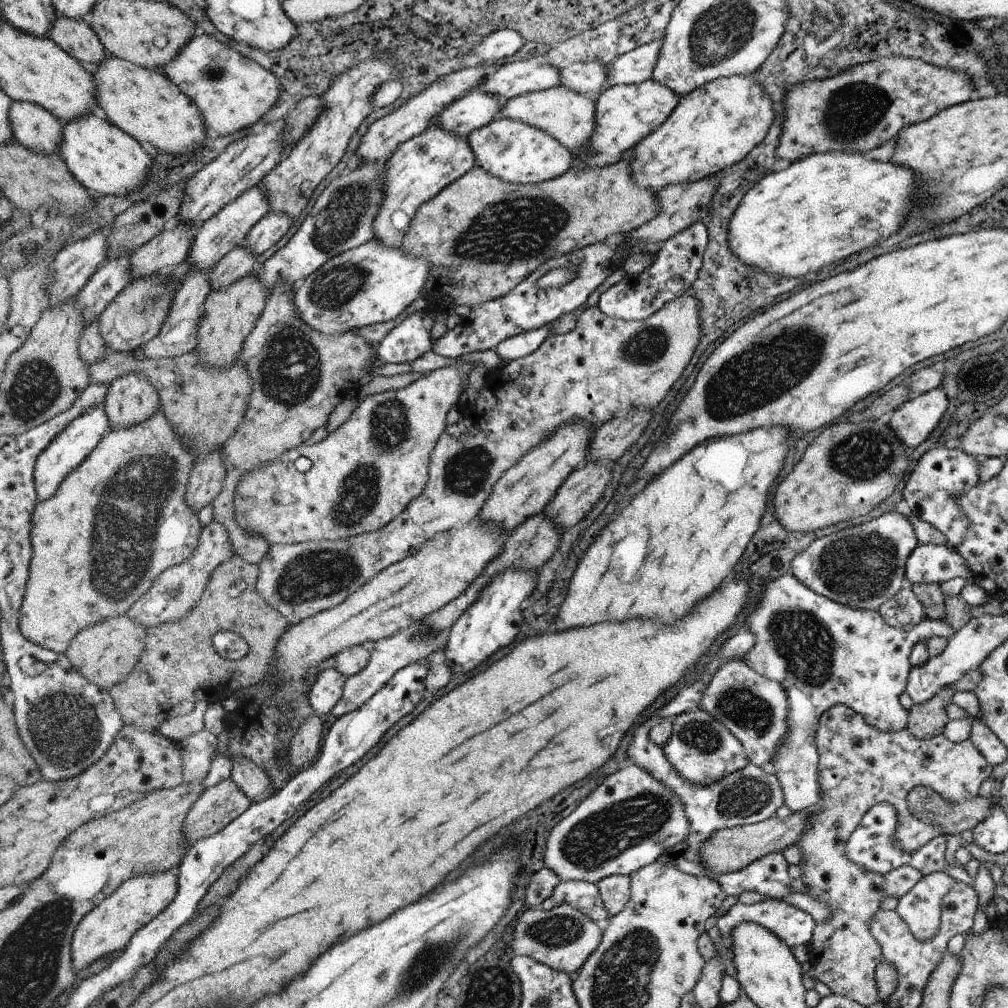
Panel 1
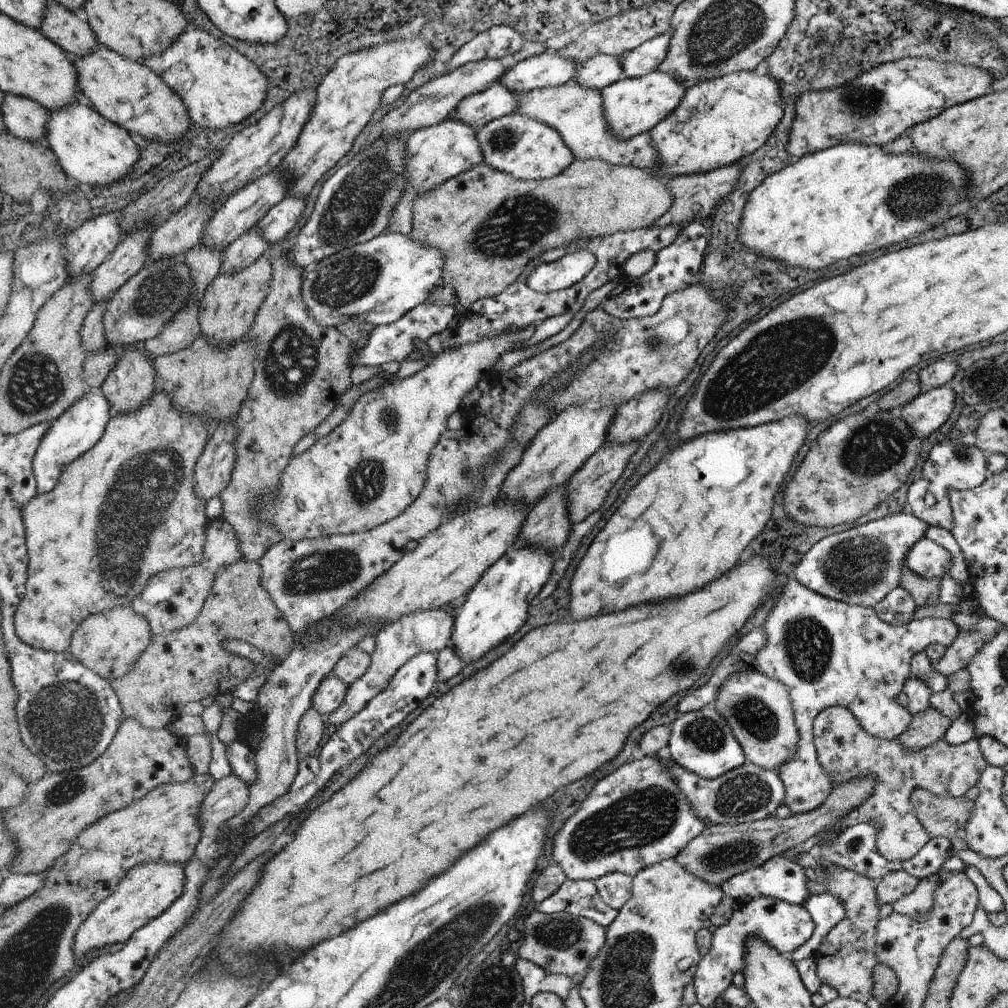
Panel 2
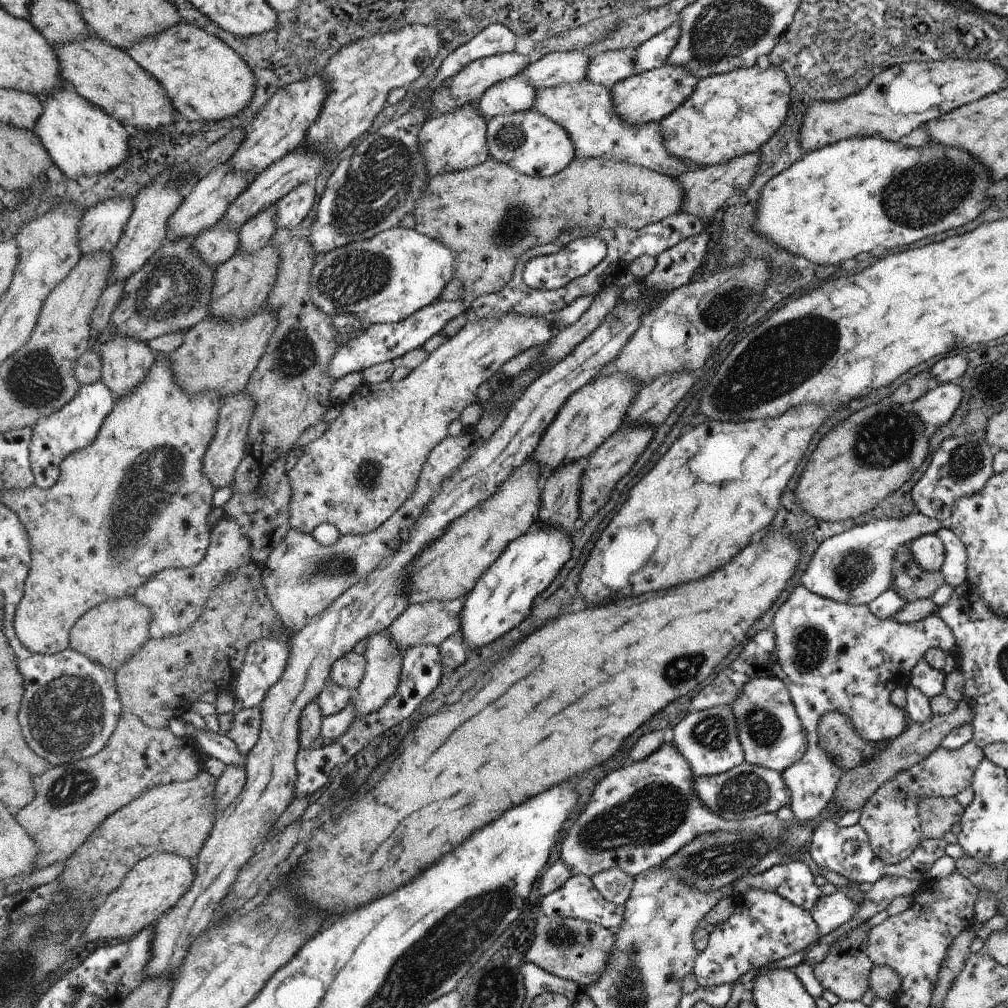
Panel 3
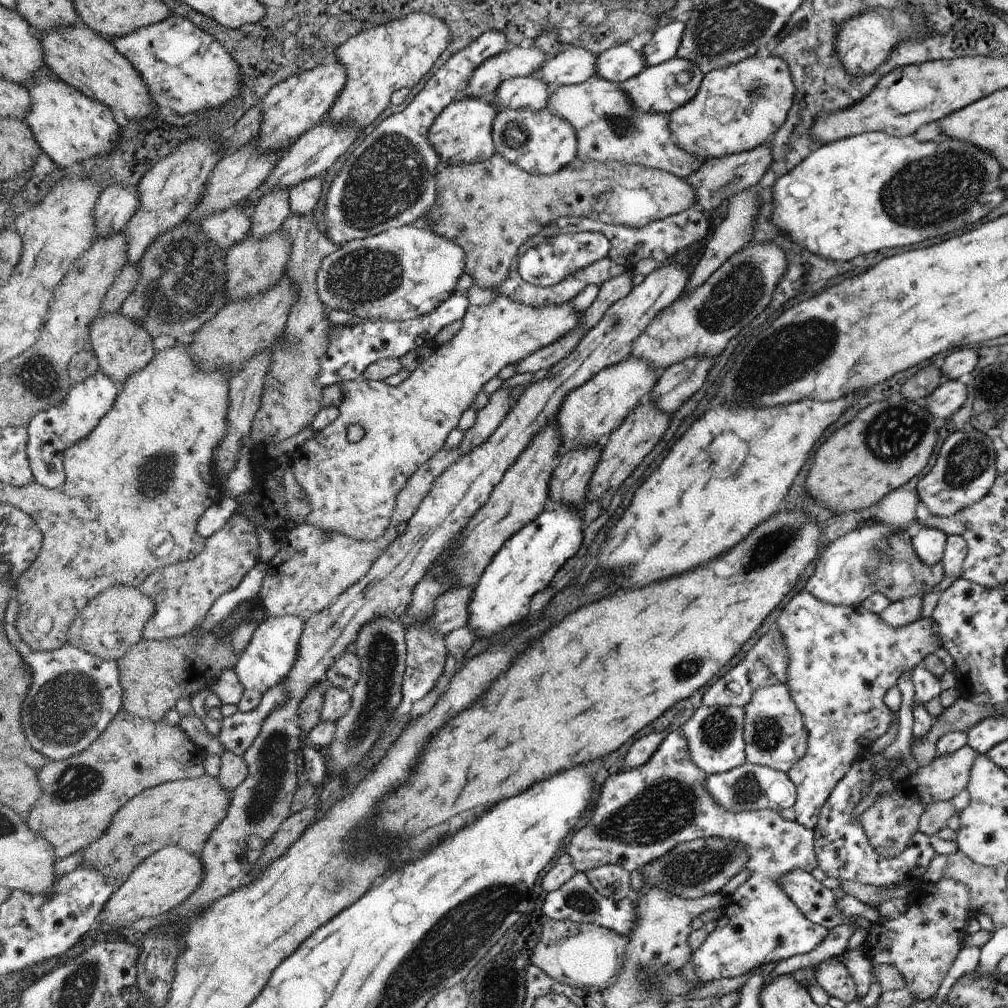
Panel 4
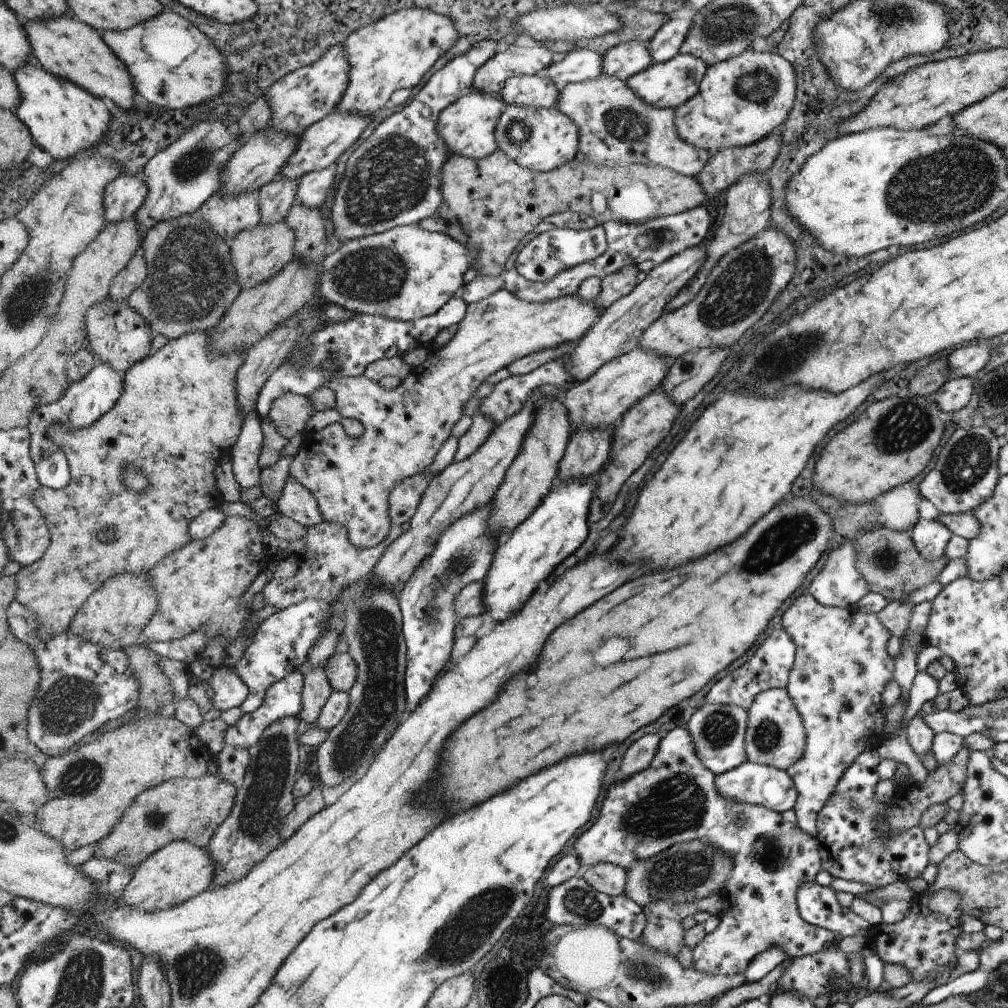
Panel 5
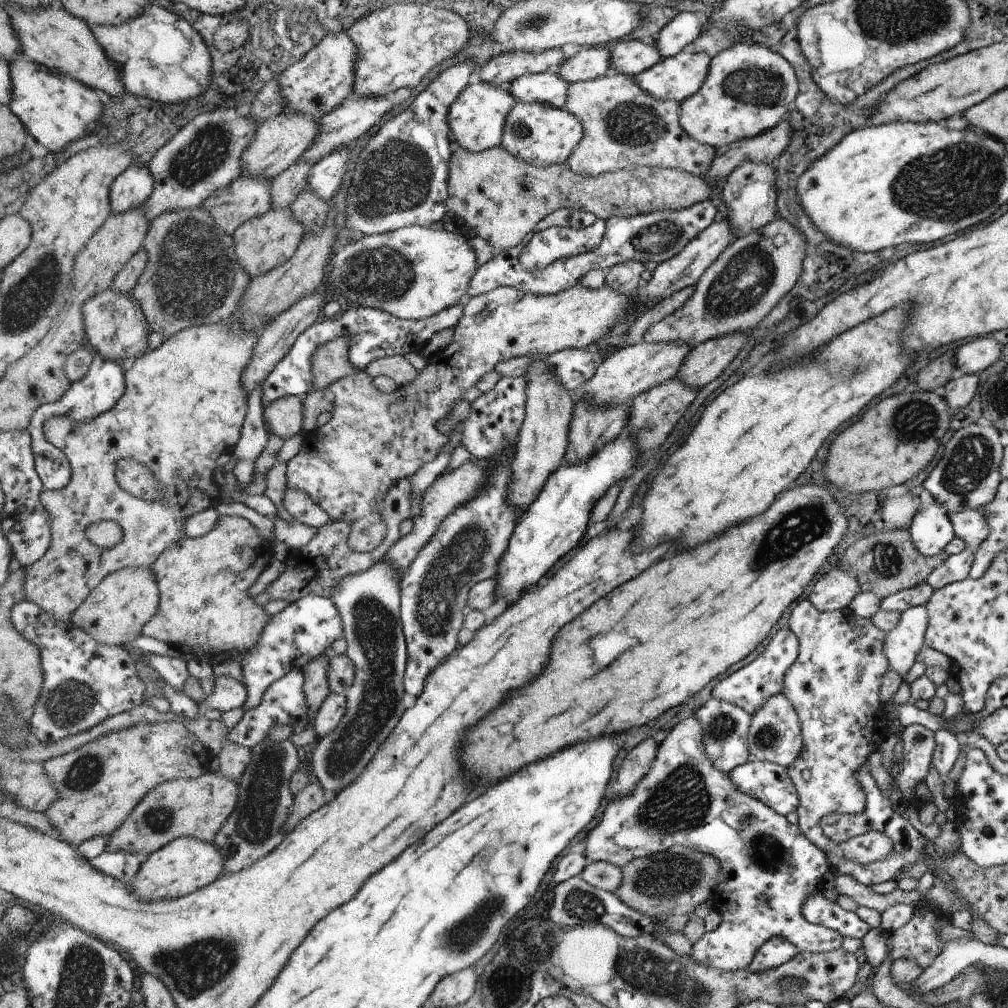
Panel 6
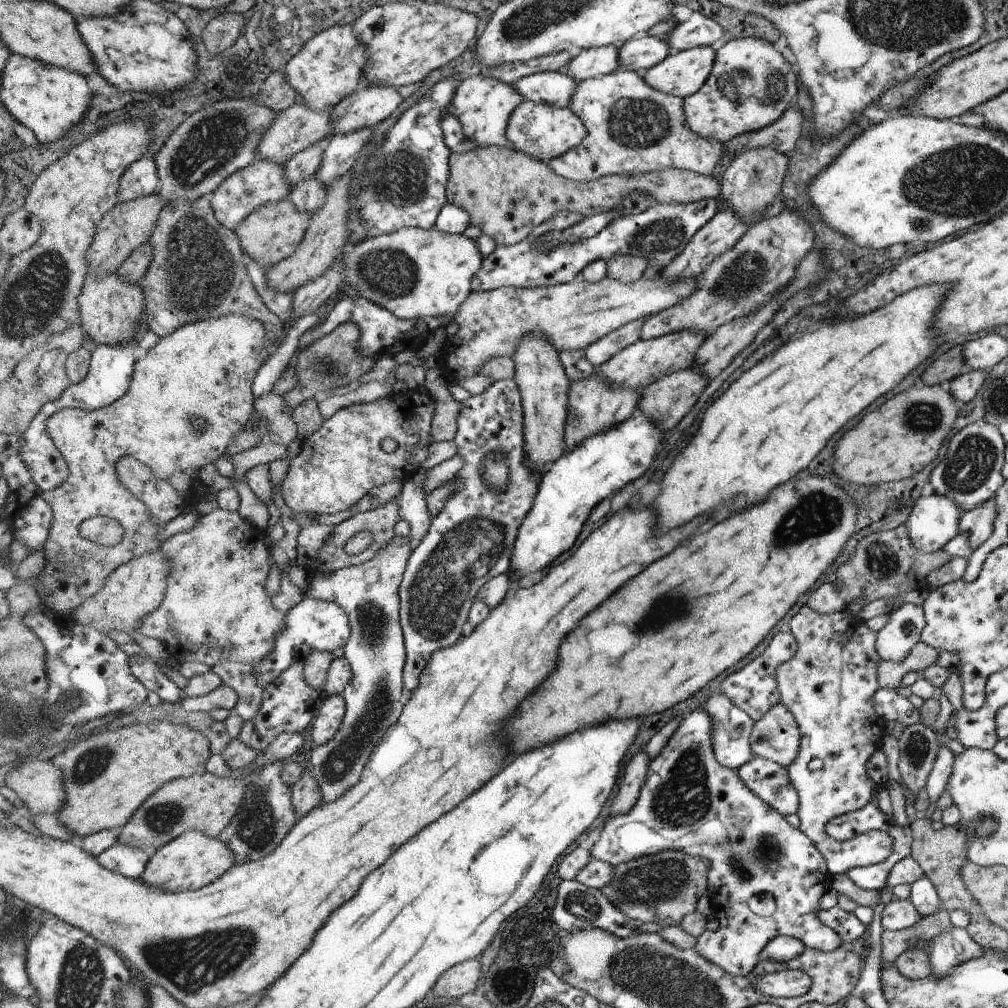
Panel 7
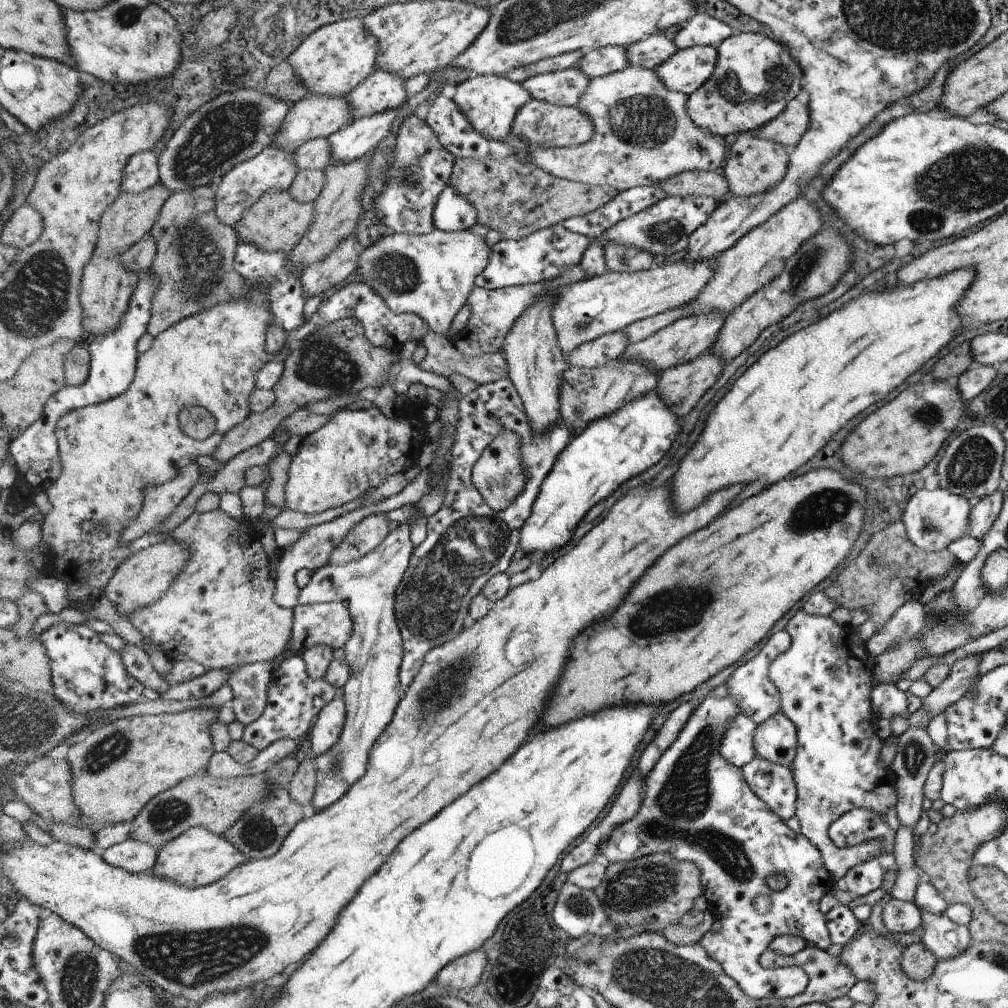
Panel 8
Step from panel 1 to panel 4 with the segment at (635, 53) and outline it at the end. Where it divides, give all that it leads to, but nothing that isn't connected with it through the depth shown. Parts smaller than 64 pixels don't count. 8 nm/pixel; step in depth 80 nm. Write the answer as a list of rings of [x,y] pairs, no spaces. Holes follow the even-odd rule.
[[[673,21],[654,31],[652,39],[643,47],[646,67],[661,65],[676,56],[684,38],[686,24]]]

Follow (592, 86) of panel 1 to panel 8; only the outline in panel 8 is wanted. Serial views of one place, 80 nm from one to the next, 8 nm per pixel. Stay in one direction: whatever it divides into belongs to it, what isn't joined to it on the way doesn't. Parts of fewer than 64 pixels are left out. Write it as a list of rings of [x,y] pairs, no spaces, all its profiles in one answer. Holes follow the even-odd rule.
[[[661,32],[651,34],[642,39],[642,42],[628,45],[626,48],[630,65],[646,67],[650,70],[666,62],[676,51],[678,51],[676,43]]]

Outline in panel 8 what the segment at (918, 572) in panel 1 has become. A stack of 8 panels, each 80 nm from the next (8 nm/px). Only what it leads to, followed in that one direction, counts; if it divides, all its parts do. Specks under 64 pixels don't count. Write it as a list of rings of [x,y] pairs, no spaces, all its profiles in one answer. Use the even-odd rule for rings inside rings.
[[[920,489],[908,501],[901,520],[907,530],[907,537],[922,551],[941,551],[953,540],[969,534],[969,518],[972,512],[972,504],[962,495],[941,489],[929,491]]]

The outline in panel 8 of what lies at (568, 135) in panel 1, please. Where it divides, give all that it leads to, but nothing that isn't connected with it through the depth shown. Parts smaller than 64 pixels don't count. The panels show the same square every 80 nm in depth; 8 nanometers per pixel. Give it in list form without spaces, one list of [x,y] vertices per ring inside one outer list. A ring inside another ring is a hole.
[[[630,65],[621,71],[590,80],[578,108],[593,122],[593,137],[575,147],[528,150],[533,161],[548,174],[587,185],[610,185],[620,192],[641,186],[659,186],[660,181],[686,171],[714,171],[726,156],[724,137],[710,134],[694,124],[687,112],[689,95],[671,91],[654,70]]]

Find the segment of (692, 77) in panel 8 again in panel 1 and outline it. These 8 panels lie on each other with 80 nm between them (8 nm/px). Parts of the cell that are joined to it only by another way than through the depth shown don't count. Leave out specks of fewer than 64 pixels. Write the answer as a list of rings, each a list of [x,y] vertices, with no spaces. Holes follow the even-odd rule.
[[[653,78],[640,85],[616,85],[602,90],[596,96],[596,129],[593,137],[589,138],[589,145],[585,146],[586,152],[579,156],[579,162],[578,155],[574,155],[574,166],[605,167],[618,164],[624,153],[636,148],[649,133],[668,120],[678,101],[680,99],[673,90]]]

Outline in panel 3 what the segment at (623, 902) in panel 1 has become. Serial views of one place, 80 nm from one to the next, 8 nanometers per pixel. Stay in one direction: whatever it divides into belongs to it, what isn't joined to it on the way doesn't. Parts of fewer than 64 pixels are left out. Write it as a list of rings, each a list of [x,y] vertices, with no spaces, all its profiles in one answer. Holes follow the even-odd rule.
[[[621,868],[602,871],[591,879],[602,898],[615,905],[624,905],[629,900],[632,896],[633,882],[636,880]]]

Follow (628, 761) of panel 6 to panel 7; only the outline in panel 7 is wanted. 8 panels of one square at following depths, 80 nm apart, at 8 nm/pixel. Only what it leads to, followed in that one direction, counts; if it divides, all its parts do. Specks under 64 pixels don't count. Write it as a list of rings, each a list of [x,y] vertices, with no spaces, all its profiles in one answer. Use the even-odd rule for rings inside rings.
[[[644,750],[630,758],[630,762],[626,764],[624,774],[620,778],[618,792],[612,796],[612,804],[608,808],[610,810],[609,818],[628,812],[632,808],[644,784],[650,762],[651,758]]]

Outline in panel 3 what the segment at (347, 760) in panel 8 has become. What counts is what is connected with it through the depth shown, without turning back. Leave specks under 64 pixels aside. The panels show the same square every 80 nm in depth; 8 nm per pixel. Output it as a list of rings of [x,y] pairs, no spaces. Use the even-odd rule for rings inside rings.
[[[389,628],[381,633],[376,633],[368,638],[368,649],[365,652],[367,660],[367,668],[365,676],[355,692],[354,701],[355,711],[357,716],[353,719],[361,719],[364,715],[367,717],[371,712],[379,711],[390,697],[396,693],[397,686],[400,684],[400,674],[403,663],[403,658],[397,649],[397,645],[389,636]]]

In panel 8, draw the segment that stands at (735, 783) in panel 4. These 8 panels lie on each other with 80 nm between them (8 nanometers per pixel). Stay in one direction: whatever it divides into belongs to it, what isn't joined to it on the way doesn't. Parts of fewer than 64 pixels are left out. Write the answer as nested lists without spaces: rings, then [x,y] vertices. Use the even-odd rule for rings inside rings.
[[[754,757],[741,767],[749,786],[784,822],[797,812],[797,785],[790,766]]]

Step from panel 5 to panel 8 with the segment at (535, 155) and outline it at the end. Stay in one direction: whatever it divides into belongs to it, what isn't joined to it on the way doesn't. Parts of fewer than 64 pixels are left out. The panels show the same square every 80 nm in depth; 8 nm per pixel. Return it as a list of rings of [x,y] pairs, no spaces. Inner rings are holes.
[[[531,98],[529,102],[519,110],[514,122],[511,134],[525,142],[527,150],[555,149],[575,147],[588,142],[594,134],[592,119],[584,114],[578,106],[565,107],[554,105],[546,101]]]

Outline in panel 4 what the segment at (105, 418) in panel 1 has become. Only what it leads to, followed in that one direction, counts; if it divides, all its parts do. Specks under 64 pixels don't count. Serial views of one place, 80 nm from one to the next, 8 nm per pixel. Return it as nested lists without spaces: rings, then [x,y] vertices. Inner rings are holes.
[[[98,371],[86,382],[75,384],[69,397],[51,411],[38,414],[30,423],[29,455],[40,486],[57,489],[65,485],[65,454],[80,441],[86,440],[101,425],[102,419],[117,405],[122,387],[104,371]]]

